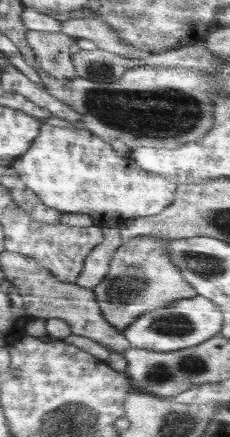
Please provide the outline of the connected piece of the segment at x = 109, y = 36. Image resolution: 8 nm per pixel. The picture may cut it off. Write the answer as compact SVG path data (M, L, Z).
M92 16L73 18L60 23L60 31L63 34L76 39L86 38L92 40L99 49L120 54L133 64L141 62L141 58L143 58L140 50L131 48L130 44L129 46L123 44L123 41L115 36L116 32L102 18L93 18Z

